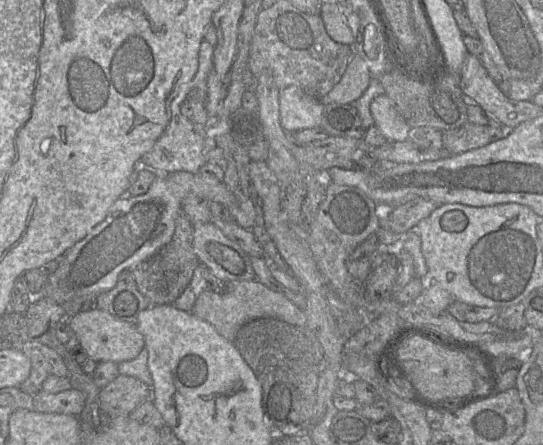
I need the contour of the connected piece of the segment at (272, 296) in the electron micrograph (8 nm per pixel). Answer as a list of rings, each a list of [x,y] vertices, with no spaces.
[[[256,279],[229,281],[223,292],[214,292],[210,289],[203,291],[191,312],[212,324],[220,335],[231,342],[234,342],[239,329],[245,323],[256,318],[272,317],[295,326],[306,326],[307,324],[304,310],[282,293],[269,289]]]

